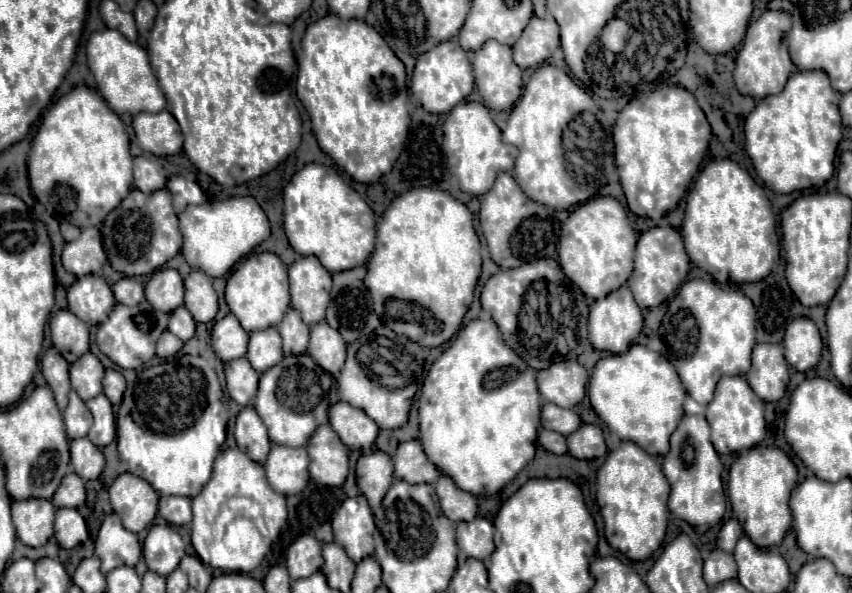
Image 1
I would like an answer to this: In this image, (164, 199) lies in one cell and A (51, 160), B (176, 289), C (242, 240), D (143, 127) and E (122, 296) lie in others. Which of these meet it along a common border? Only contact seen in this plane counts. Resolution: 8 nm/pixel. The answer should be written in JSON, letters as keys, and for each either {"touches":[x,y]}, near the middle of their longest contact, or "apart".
{"A":{"touches":[115,207]},"B":{"touches":[155,271]},"C":{"touches":[179,232]},"D":"apart","E":{"touches":[130,276]}}

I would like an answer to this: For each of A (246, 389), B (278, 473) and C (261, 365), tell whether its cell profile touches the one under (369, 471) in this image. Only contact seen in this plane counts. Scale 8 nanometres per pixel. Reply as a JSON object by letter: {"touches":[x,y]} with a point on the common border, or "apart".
{"A":"apart","B":"apart","C":"apart"}

